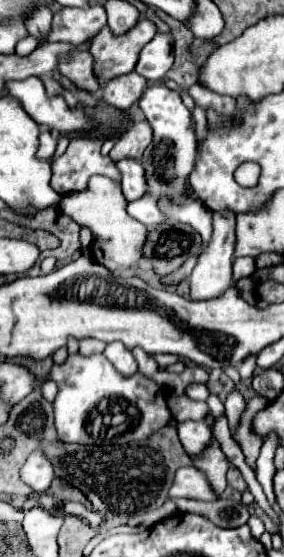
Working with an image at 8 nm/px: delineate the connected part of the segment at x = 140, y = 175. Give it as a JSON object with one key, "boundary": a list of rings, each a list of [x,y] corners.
{"boundary":[[[124,160],[124,162],[116,162],[116,166],[120,166],[120,172],[124,174],[122,178],[122,192],[128,200],[138,200],[146,194],[148,184],[146,184],[146,174],[140,162],[136,160]]]}

